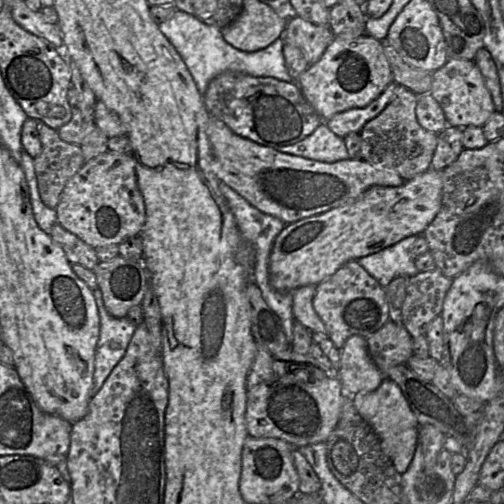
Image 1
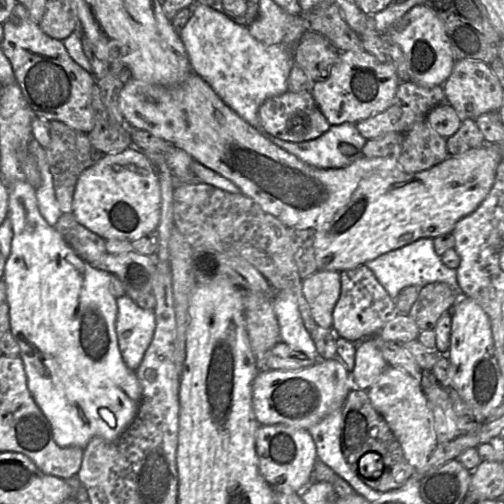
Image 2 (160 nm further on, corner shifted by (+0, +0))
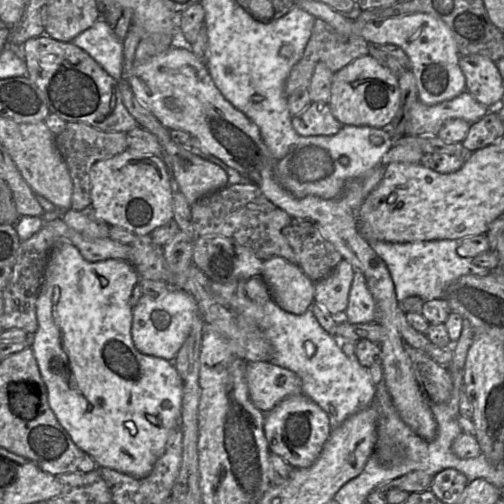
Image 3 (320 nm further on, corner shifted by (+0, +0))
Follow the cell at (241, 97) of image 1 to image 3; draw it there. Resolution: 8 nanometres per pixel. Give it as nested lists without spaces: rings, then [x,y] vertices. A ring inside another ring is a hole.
[[[311,102],[301,113],[292,116],[291,124],[299,135],[305,137],[334,135],[343,127],[324,102]]]

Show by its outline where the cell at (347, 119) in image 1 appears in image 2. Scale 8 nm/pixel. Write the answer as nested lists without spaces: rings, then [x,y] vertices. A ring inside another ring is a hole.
[[[400,82],[391,105],[384,111],[355,124],[367,140],[395,132],[405,134],[414,124],[425,121],[428,112],[446,103],[442,86],[425,87]]]

